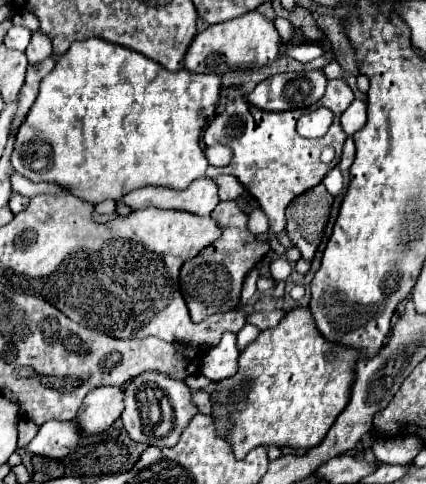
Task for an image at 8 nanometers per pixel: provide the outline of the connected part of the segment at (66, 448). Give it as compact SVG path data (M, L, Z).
M49 420L45 422L37 436L27 446L29 454L39 454L45 458L65 458L79 448L81 428L77 420Z

